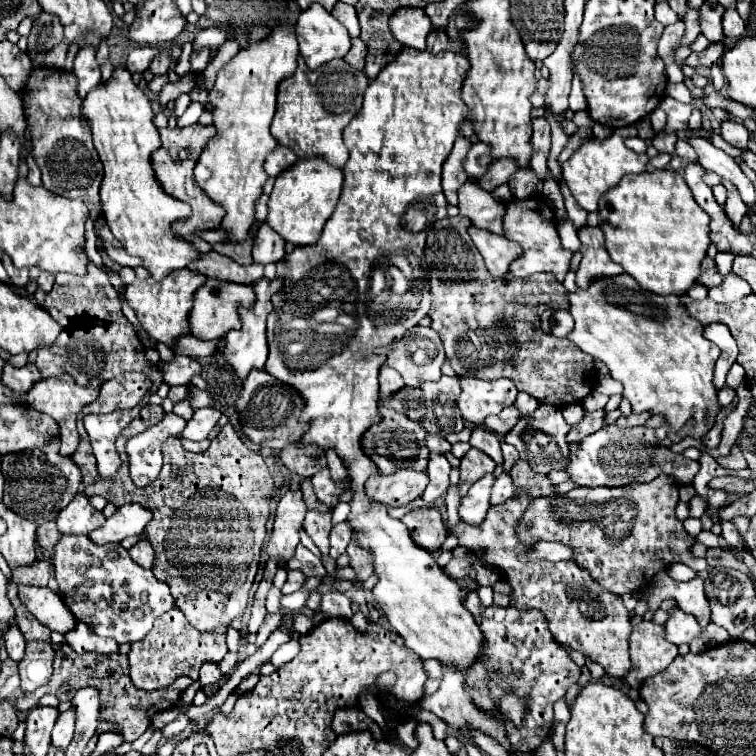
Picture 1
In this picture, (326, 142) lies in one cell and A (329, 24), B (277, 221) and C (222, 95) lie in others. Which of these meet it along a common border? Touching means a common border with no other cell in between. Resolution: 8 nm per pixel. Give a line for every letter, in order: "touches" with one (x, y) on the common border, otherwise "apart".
A: touches (319, 65)
B: touches (324, 159)
C: touches (275, 101)

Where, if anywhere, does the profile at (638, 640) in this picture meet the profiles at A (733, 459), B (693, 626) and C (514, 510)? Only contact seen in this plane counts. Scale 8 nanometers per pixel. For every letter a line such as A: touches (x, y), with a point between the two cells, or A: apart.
A: apart
B: touches (666, 637)
C: touches (629, 652)

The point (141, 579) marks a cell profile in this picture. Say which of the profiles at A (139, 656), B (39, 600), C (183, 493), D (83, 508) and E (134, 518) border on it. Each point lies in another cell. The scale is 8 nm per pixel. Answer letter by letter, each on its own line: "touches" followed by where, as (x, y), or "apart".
A: touches (143, 637)
B: touches (68, 607)
C: touches (167, 584)
D: touches (75, 534)
E: touches (99, 543)

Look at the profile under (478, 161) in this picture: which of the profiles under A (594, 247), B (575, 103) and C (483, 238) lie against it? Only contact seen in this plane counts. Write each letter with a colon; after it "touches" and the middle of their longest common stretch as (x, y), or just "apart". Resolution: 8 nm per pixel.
A: apart
B: apart
C: apart

